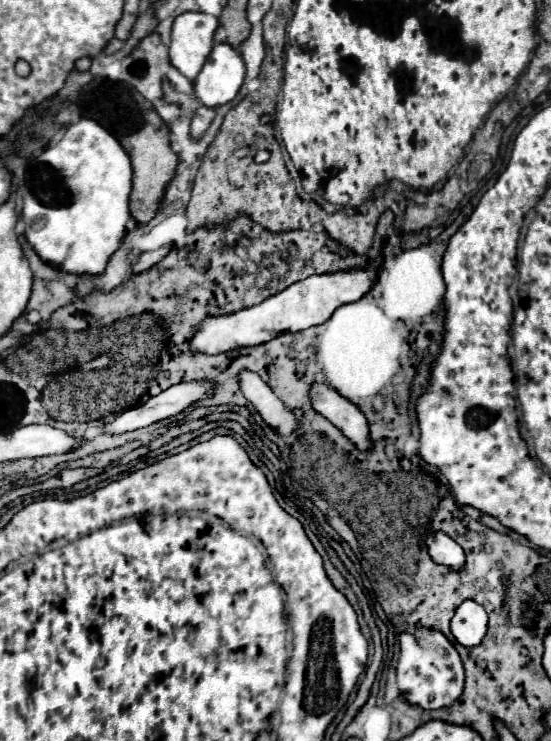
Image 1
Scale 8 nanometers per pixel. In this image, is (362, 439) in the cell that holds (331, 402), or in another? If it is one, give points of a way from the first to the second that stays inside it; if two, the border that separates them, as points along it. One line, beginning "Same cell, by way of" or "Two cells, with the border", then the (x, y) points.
Same cell, by way of (353, 422)

